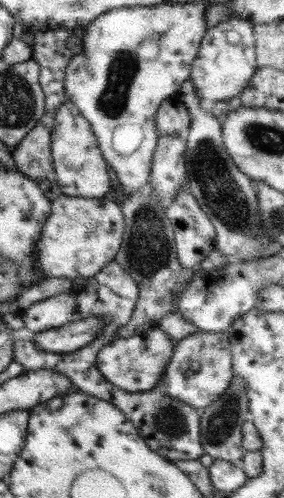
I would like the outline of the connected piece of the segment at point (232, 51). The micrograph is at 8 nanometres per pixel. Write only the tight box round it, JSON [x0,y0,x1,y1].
[189,16,258,104]

